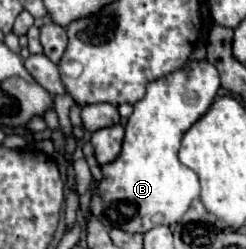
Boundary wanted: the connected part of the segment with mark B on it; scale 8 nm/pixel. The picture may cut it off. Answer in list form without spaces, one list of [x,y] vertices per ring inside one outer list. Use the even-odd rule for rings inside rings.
[[[208,61],[186,63],[182,69],[148,85],[146,95],[134,105],[134,113],[126,121],[126,137],[120,155],[116,157],[116,161],[102,165],[102,181],[98,185],[98,193],[94,193],[90,199],[92,217],[96,217],[106,229],[118,227],[126,233],[146,233],[154,225],[174,225],[176,221],[182,221],[190,203],[200,195],[200,183],[198,175],[178,159],[180,141],[182,135],[208,111],[208,107],[216,99],[218,87],[218,71]]]

